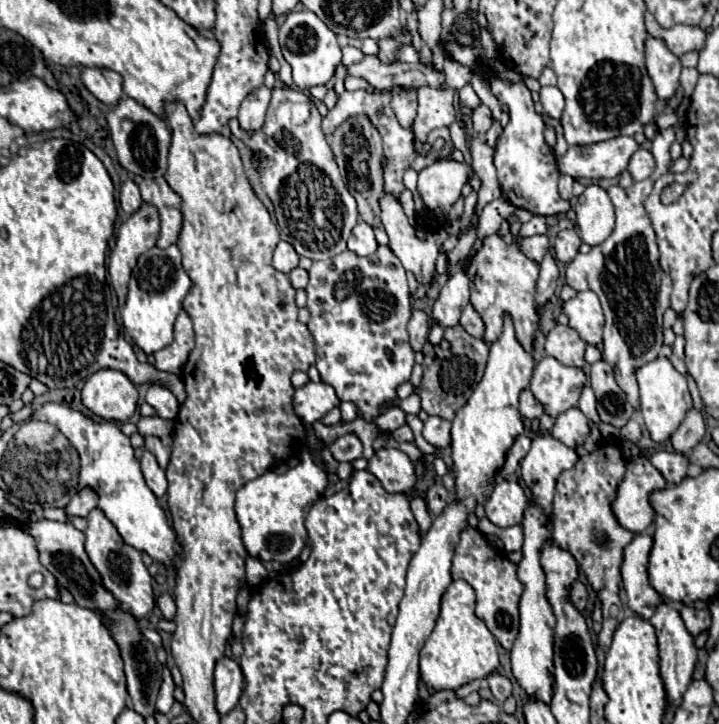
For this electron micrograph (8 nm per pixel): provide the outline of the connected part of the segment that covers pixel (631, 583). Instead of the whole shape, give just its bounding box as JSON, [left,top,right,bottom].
[622,535,662,619]

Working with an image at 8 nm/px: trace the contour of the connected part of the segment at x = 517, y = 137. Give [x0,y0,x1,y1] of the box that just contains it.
[490,75,570,215]

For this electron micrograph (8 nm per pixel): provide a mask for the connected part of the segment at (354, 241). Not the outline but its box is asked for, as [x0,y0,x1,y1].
[348,221,378,257]

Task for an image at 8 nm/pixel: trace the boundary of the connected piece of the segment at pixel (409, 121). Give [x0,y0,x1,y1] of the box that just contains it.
[392,87,416,127]

